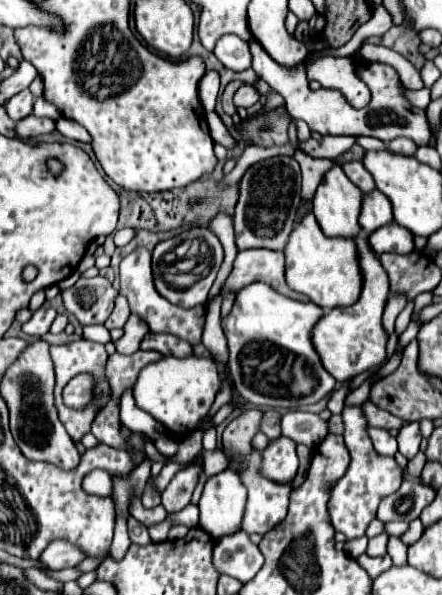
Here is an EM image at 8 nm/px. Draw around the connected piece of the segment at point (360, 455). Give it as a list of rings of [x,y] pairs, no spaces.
[[[346,406],[342,412],[344,418],[344,440],[350,452],[350,466],[340,484],[332,488],[328,512],[332,518],[332,526],[336,532],[342,532],[348,540],[360,538],[366,534],[368,524],[376,518],[376,508],[380,500],[392,492],[396,492],[402,484],[402,468],[396,464],[392,456],[382,456],[374,450],[372,440],[366,432],[368,422],[360,406]]]

